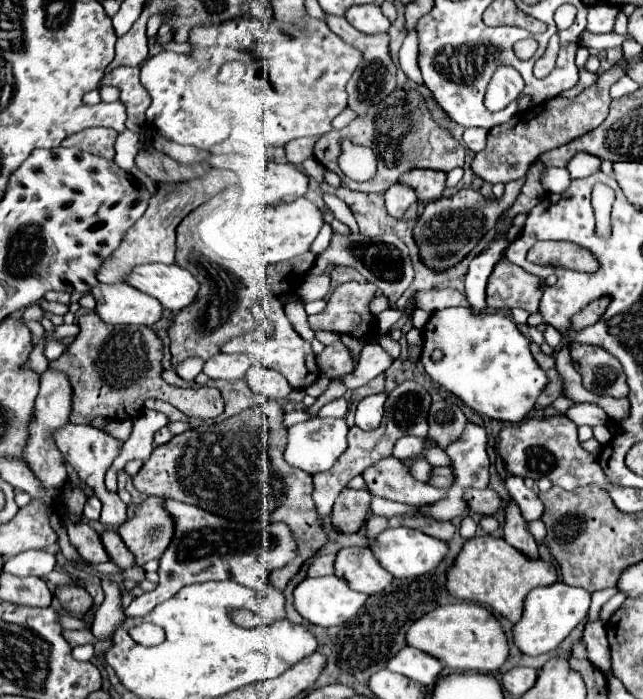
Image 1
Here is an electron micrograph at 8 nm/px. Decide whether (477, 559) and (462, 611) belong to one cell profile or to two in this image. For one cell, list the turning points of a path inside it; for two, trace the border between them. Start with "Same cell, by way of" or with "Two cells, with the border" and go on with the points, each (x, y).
Two cells, with the border (459, 600), (484, 605), (488, 609), (492, 610), (498, 616)

